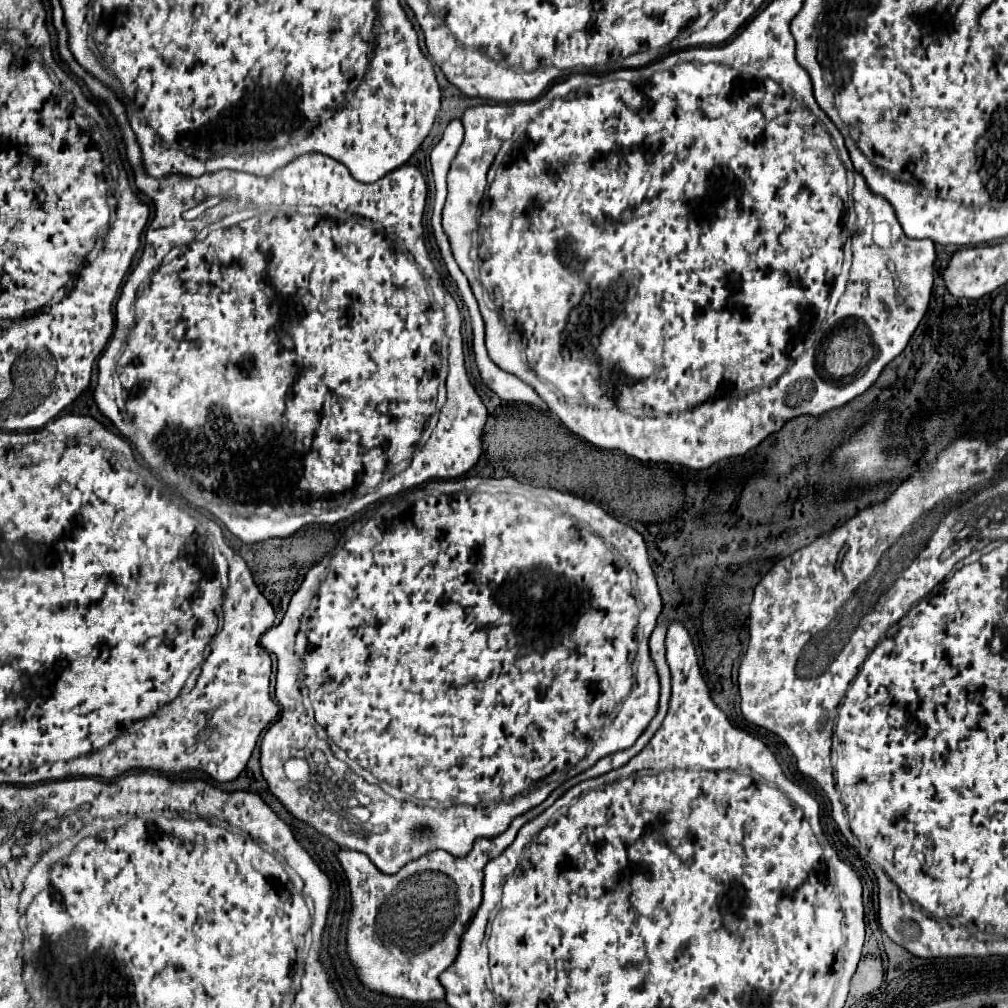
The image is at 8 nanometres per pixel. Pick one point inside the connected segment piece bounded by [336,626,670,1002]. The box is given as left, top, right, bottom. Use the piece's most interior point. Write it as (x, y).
(404, 929)

